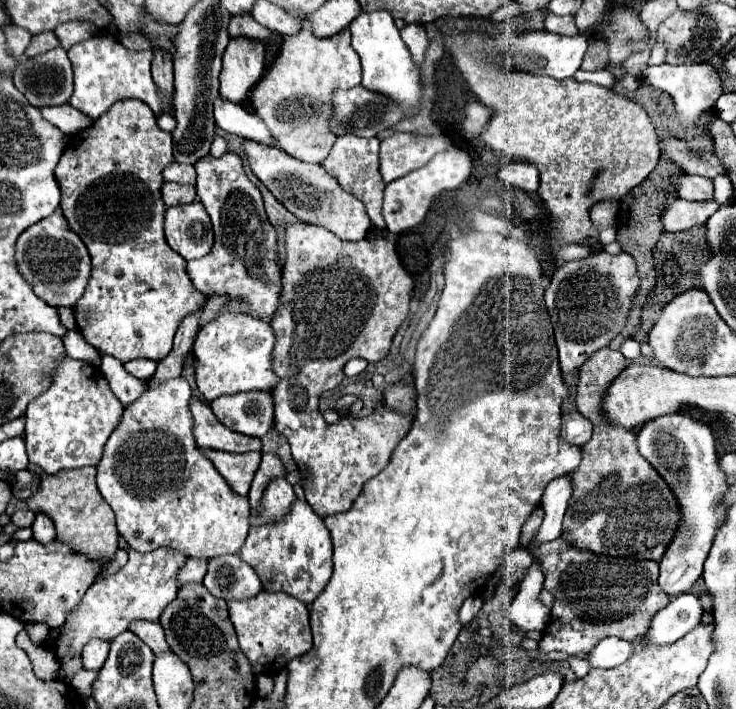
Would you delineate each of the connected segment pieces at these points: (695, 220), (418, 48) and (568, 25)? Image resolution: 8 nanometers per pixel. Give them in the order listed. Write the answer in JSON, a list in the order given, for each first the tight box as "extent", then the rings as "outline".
[{"extent":[663,199,719,231],"outline":[[[677,199],[671,203],[663,213],[663,227],[665,231],[687,231],[693,225],[705,225],[707,219],[719,209],[715,201],[685,201]]]},{"extent":[401,25,427,65],"outline":[[[405,25],[401,29],[401,37],[405,41],[405,45],[409,47],[409,51],[413,53],[413,61],[417,65],[421,65],[425,51],[427,51],[427,35],[425,29],[421,25]]]},{"extent":[545,13,579,37],"outline":[[[549,13],[549,15],[545,17],[545,31],[557,33],[557,35],[569,35],[569,37],[573,37],[573,35],[579,33],[571,15],[559,17],[559,15],[555,15],[555,13]]]}]

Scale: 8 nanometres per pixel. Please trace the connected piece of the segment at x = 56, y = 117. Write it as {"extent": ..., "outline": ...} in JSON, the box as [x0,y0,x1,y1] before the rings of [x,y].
{"extent":[43,105,93,135],"outline":[[[61,105],[61,107],[45,107],[43,117],[53,123],[55,127],[59,127],[63,133],[73,135],[77,131],[87,129],[93,121],[89,121],[89,117],[83,117],[83,113],[77,113],[77,109],[69,107],[69,105]]]}

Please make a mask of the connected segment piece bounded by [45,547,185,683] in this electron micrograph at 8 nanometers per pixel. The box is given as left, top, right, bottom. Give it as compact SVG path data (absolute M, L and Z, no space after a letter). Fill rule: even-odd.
M161 547L161 549L149 551L149 553L137 553L131 549L129 561L125 567L121 567L117 573L93 583L87 589L81 605L67 615L65 625L59 629L51 629L51 633L45 641L45 647L49 651L53 651L55 655L61 655L67 647L73 647L77 653L75 659L63 661L59 679L69 683L71 677L77 673L77 669L81 667L81 661L79 661L81 649L89 639L101 637L105 641L111 641L113 637L123 633L129 627L129 623L135 619L157 621L159 615L163 613L165 605L169 605L177 597L177 591L179 591L177 573L179 573L181 565L185 565L185 555L175 549L169 549L169 547Z

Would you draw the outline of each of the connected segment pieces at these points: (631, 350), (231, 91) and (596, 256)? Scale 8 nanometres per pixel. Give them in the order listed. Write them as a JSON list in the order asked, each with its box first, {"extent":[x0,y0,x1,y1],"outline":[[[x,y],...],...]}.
[{"extent":[621,339,641,361],"outline":[[[627,339],[627,341],[621,345],[621,353],[625,355],[625,359],[637,361],[637,359],[641,357],[641,345],[639,345],[635,339]]]},{"extent":[221,37,265,105],"outline":[[[233,37],[223,55],[221,69],[221,97],[241,105],[251,87],[263,77],[265,47],[255,41]]]},{"extent":[545,251,641,375],"outline":[[[597,251],[585,259],[567,261],[553,273],[551,285],[545,291],[545,303],[547,303],[547,311],[551,315],[551,323],[555,329],[555,343],[559,349],[559,365],[561,365],[563,375],[575,373],[591,357],[591,353],[599,351],[601,347],[607,347],[623,331],[629,319],[629,311],[633,307],[633,299],[639,291],[639,283],[641,279],[637,273],[637,265],[633,257],[623,251],[619,255]]]}]

